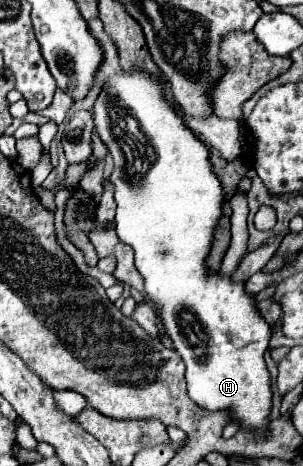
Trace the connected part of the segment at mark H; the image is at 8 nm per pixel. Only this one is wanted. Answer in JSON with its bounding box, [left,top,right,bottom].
[93,72,271,430]

